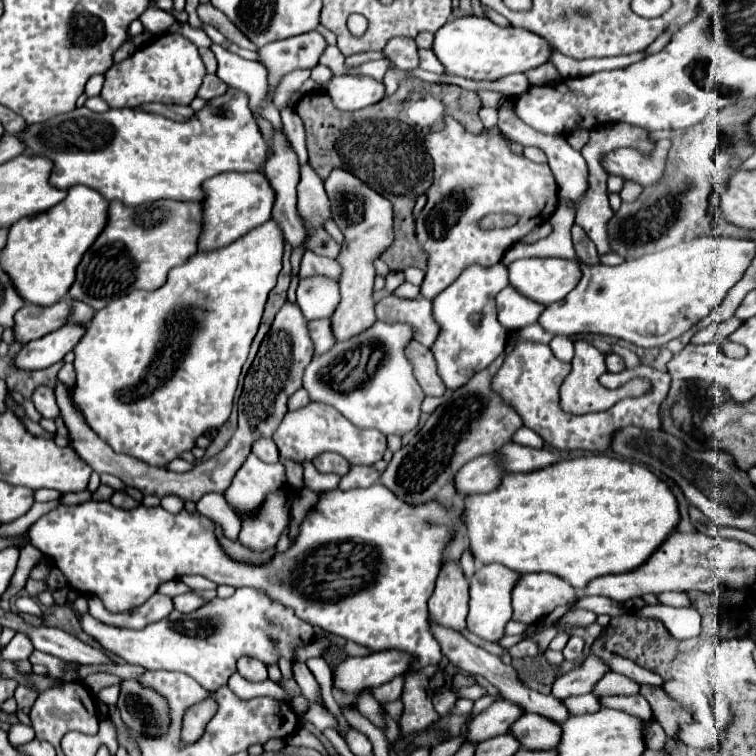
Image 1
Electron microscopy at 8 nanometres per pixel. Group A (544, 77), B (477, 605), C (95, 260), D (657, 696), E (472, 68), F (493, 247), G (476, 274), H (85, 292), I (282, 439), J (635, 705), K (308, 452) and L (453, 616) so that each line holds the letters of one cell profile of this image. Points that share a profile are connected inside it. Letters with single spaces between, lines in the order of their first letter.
A
B
C H
D
E
F
G
I K
J
L

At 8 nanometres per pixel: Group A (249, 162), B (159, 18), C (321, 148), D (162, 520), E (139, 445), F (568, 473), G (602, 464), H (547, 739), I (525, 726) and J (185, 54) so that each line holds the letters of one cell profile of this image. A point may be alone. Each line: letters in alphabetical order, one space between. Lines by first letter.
A
B
C
D
E
F G
H I
J

